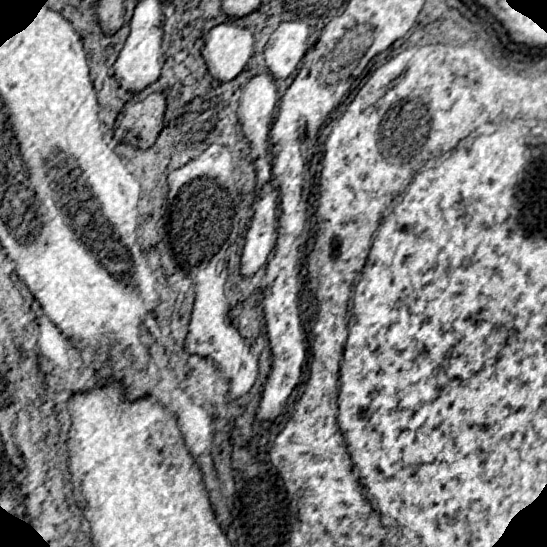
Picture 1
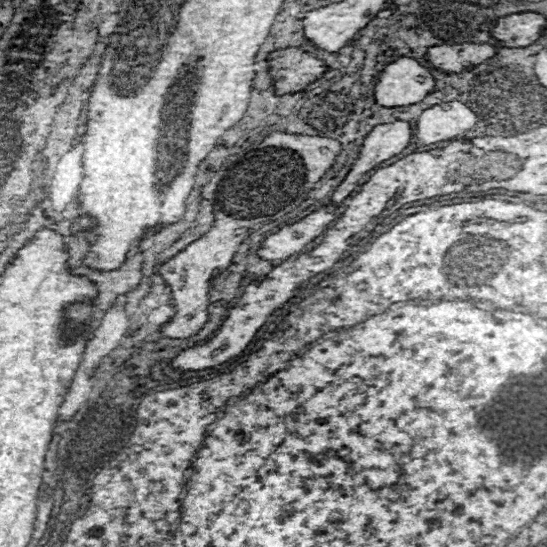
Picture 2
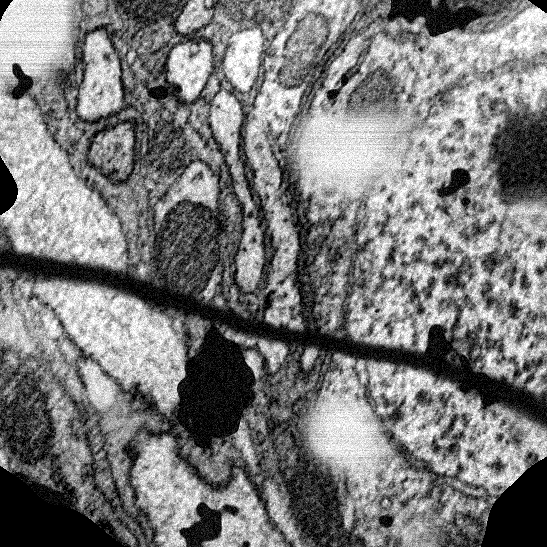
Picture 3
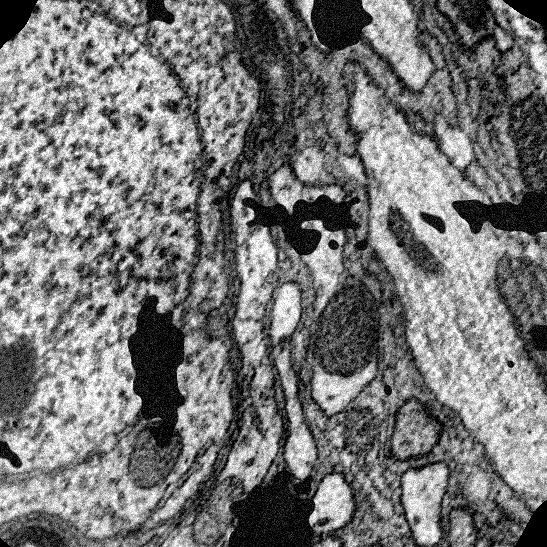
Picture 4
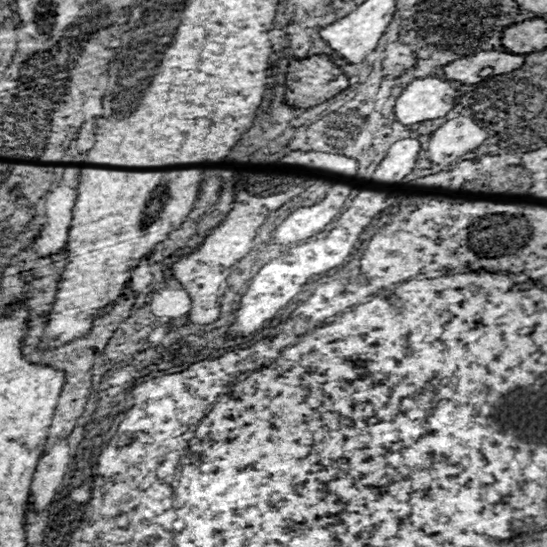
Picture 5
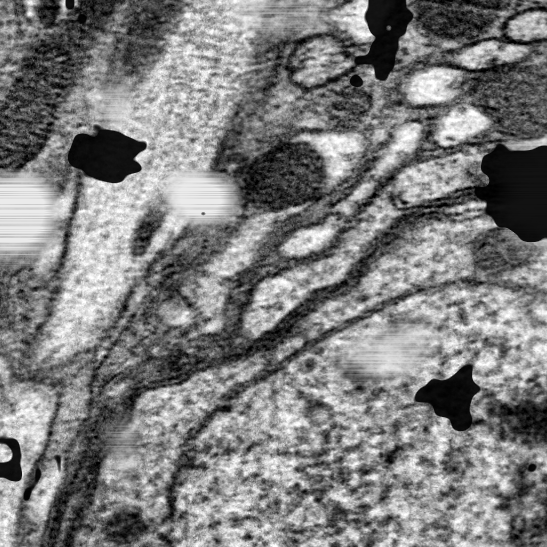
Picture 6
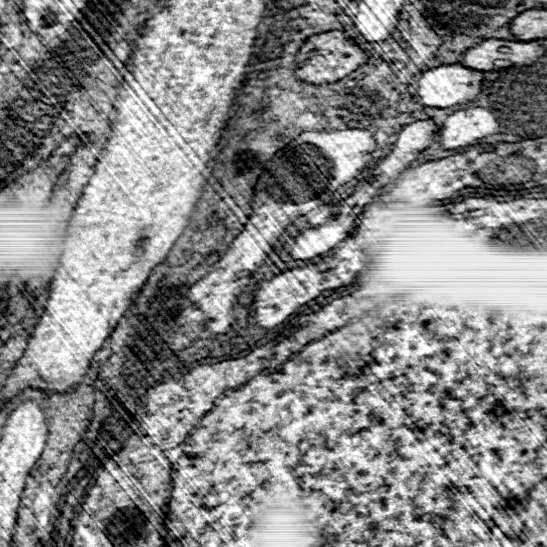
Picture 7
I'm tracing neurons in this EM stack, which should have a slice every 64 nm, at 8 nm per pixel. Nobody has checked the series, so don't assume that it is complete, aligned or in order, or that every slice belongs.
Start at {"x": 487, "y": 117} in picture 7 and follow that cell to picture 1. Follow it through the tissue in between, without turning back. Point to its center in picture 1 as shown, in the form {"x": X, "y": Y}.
{"x": 284, "y": 51}

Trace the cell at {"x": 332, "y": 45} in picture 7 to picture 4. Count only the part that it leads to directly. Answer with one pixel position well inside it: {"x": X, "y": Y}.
{"x": 417, "y": 432}

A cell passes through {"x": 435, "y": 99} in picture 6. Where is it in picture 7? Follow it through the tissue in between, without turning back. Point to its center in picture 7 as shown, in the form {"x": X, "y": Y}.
{"x": 445, "y": 87}

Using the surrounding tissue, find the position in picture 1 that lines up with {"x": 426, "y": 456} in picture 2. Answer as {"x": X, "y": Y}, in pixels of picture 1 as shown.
{"x": 510, "y": 296}

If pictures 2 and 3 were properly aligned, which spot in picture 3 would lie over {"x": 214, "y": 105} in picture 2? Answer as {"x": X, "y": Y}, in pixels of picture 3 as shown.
{"x": 93, "y": 253}

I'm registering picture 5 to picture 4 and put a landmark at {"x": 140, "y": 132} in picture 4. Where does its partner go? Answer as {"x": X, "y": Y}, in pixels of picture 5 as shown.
{"x": 248, "y": 454}

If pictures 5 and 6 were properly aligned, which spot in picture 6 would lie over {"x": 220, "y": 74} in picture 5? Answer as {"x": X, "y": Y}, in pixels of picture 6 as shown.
{"x": 221, "y": 59}

